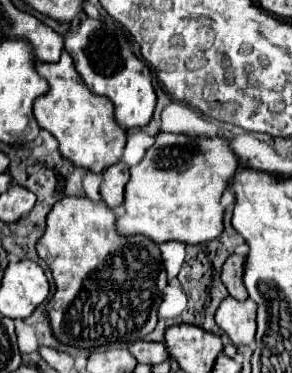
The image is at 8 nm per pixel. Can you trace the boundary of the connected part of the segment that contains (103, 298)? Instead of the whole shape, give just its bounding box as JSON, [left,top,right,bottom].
[37,196,167,350]

